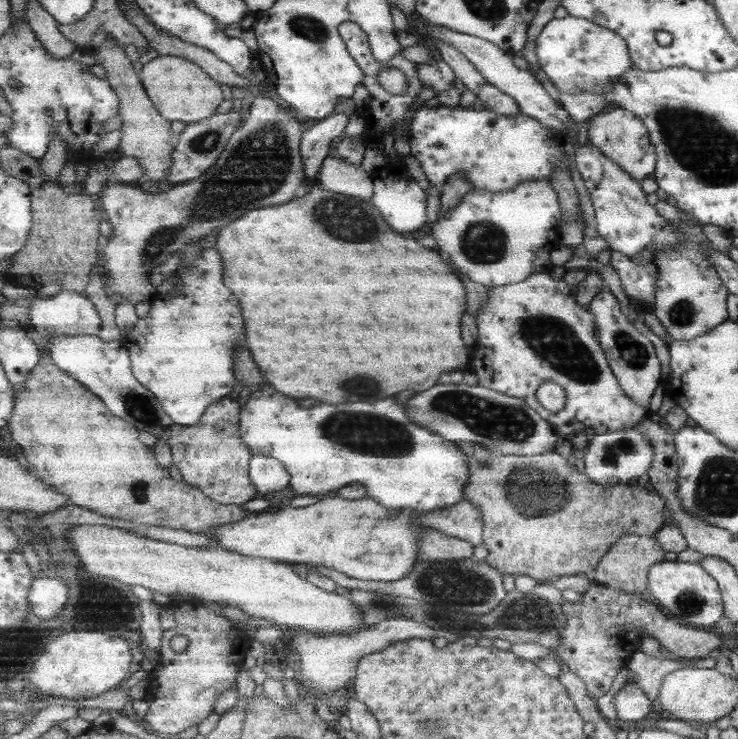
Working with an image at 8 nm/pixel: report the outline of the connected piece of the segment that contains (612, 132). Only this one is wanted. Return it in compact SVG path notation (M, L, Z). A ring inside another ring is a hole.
M616 108L610 112L600 112L588 121L588 141L599 148L607 158L612 158L616 165L628 172L632 178L642 181L655 172L655 149L649 142L648 131L638 116L630 110Z

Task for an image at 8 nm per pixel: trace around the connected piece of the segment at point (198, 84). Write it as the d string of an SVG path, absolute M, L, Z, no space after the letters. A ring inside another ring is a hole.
M160 55L152 62L144 64L140 75L158 110L172 122L180 120L192 125L212 118L218 114L216 110L226 100L222 83L212 77L200 63L186 57Z

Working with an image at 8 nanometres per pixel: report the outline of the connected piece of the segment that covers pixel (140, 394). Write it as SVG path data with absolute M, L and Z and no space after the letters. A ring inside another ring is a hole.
M56 335L48 342L41 344L42 350L48 350L54 362L72 374L76 380L88 386L94 394L98 394L112 411L112 414L132 422L140 430L147 430L159 439L168 427L174 425L174 418L163 408L159 398L144 385L138 377L132 364L132 351L124 346L121 339L116 341L103 340L98 335Z

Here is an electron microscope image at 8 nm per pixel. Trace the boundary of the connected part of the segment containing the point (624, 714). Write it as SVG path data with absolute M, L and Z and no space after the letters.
M635 684L625 685L614 694L614 708L617 718L622 720L639 721L653 712L652 706L658 706L652 702L646 694Z

